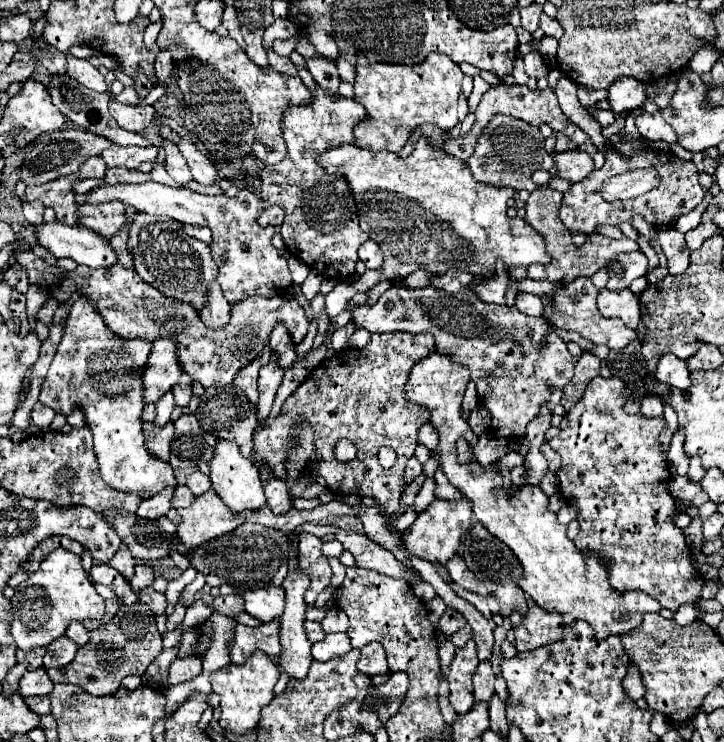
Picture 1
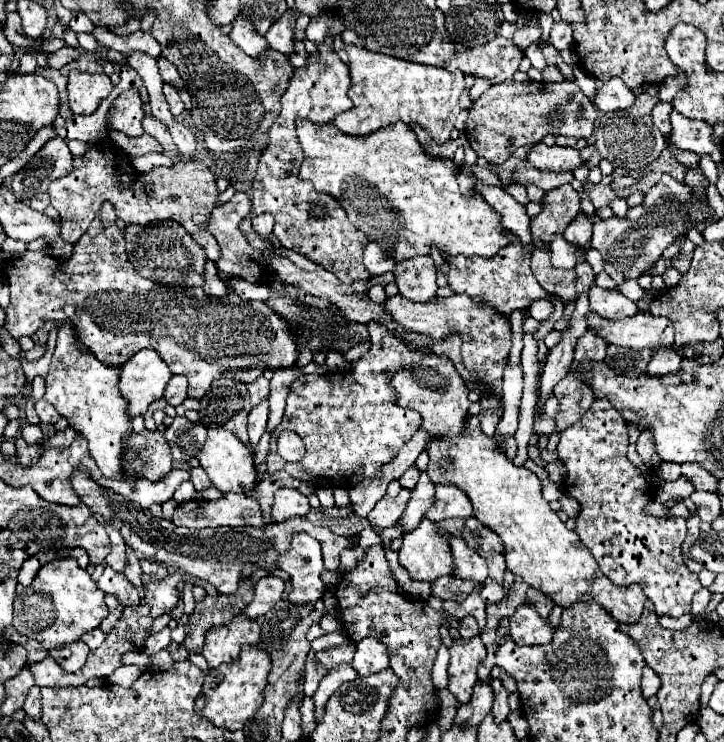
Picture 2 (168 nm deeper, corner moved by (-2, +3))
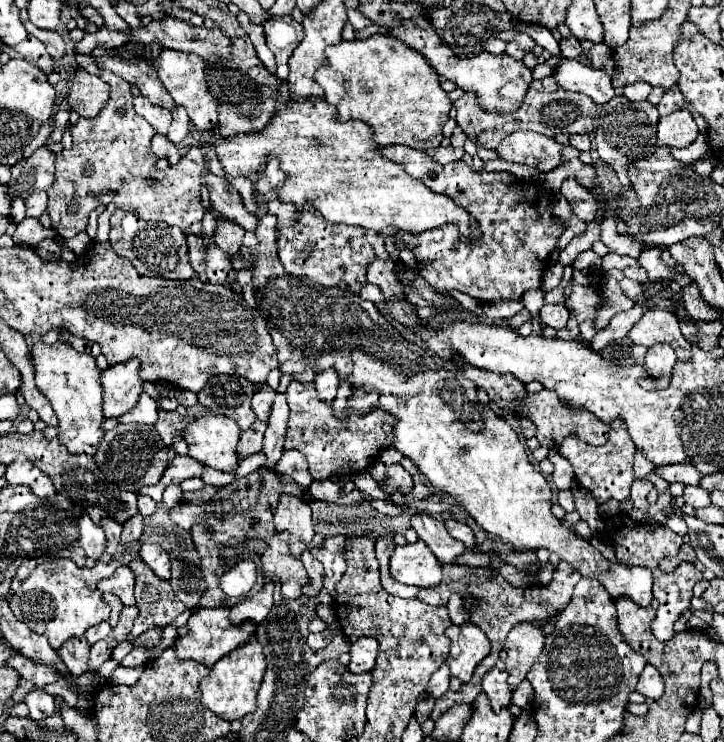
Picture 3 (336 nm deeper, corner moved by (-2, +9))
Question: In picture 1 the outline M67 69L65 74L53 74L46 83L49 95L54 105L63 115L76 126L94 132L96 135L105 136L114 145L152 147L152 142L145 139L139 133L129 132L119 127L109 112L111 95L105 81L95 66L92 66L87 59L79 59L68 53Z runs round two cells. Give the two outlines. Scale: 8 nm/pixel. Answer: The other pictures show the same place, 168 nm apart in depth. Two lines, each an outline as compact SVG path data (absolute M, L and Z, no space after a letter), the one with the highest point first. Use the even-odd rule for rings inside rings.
M68 53L66 74L72 79L83 84L91 91L109 93L105 77L102 76L95 66L92 66L87 59L79 59Z
M66 73L51 75L50 80L46 83L46 87L56 108L58 108L68 120L74 122L76 126L88 130L88 132L94 132L96 135L105 136L105 138L111 140L114 145L124 147L152 147L152 142L145 139L144 136L119 127L119 124L117 124L117 121L113 119L113 116L111 116L109 112L110 99L112 97L109 93L91 91Z

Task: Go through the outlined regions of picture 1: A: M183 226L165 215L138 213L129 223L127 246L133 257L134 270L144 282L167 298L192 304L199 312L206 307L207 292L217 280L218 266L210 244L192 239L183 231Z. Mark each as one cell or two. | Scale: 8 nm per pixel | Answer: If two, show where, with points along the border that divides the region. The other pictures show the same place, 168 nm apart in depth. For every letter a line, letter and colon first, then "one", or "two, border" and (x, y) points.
A: one

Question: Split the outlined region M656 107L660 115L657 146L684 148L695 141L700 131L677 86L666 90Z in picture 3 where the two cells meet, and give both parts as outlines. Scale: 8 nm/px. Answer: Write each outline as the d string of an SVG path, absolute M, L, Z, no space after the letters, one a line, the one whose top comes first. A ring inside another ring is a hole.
M673 86L666 90L663 98L657 104L657 110L660 116L670 115L675 111L687 108L684 95L677 86Z
M689 107L660 116L657 128L657 146L687 147L699 135L694 116Z

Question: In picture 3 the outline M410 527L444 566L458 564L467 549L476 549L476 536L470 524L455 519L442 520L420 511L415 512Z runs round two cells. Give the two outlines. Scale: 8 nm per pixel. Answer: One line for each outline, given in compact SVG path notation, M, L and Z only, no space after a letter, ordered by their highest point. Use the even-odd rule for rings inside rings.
M415 512L411 525L422 542L431 548L433 555L444 566L458 564L460 557L466 553L466 545L447 533L444 520L440 517Z
M455 519L444 520L447 533L450 537L462 541L468 550L476 549L476 536L474 528L470 524L465 524Z

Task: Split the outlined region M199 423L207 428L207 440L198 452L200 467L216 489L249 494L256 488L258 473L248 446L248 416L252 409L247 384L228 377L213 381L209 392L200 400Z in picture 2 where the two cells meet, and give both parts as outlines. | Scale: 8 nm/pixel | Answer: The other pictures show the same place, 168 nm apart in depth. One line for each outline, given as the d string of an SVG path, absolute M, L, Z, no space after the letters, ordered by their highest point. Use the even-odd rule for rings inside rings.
M221 377L213 381L209 392L200 400L201 409L199 409L199 423L205 428L212 429L222 427L227 429L239 438L242 443L248 444L248 416L252 409L250 403L250 394L247 384L228 377Z
M222 427L208 429L207 440L199 450L197 459L214 487L223 493L249 494L256 488L258 473L253 462L252 447L242 443L227 429Z

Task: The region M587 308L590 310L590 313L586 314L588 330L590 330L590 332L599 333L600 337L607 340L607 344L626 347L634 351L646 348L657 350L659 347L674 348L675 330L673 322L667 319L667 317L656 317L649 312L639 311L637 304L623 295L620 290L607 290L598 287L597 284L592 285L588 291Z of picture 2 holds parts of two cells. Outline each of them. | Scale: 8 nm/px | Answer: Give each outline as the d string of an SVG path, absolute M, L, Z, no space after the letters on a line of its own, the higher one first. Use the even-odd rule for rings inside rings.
M594 284L588 291L587 308L606 320L619 320L636 315L637 304L620 290L607 290Z
M639 311L636 315L619 320L606 320L596 313L586 314L586 324L590 332L600 334L607 344L640 349L674 348L675 330L667 317L656 317L649 312Z

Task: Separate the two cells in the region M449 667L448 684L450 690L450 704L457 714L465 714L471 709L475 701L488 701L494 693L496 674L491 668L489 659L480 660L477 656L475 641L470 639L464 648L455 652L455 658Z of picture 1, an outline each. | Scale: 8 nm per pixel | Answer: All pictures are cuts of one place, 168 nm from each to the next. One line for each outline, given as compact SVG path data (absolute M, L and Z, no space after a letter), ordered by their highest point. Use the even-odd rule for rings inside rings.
M470 639L464 648L457 649L452 661L448 674L450 704L458 715L465 714L475 702L472 677L480 662L475 641Z
M489 659L480 660L472 677L475 701L488 701L494 693L496 674Z

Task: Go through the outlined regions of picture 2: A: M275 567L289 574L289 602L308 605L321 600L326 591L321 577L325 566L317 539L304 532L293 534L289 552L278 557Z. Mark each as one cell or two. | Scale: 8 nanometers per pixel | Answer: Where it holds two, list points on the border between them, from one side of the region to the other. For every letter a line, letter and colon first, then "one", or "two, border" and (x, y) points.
A: one

